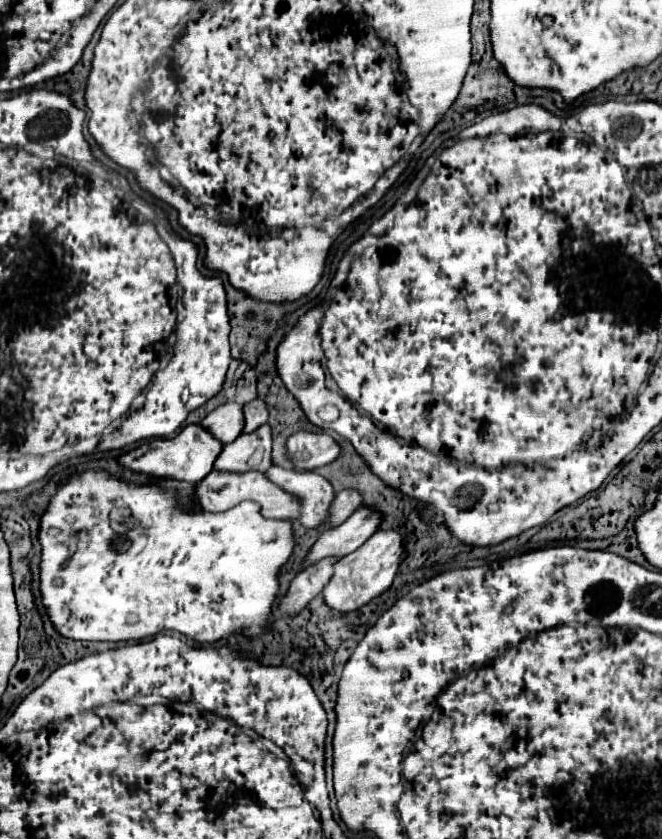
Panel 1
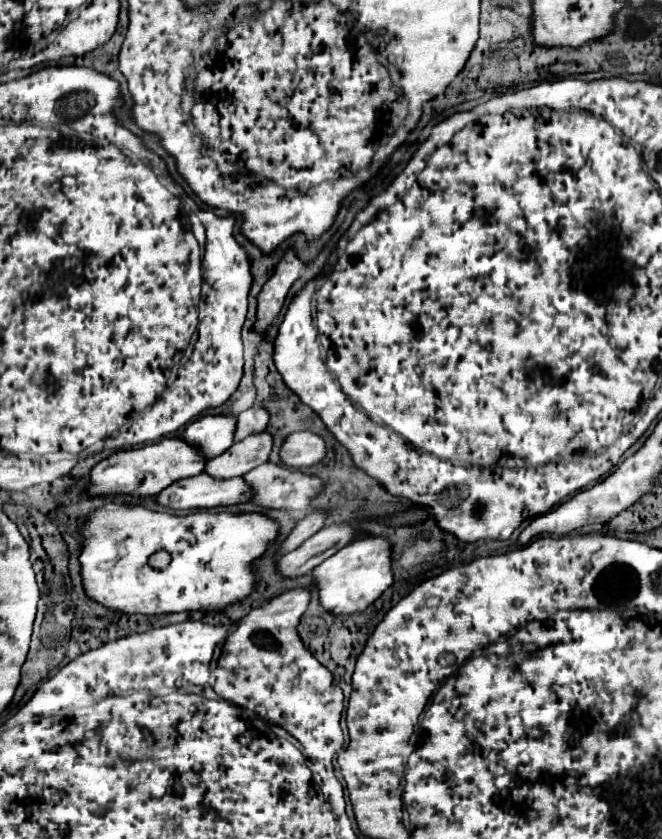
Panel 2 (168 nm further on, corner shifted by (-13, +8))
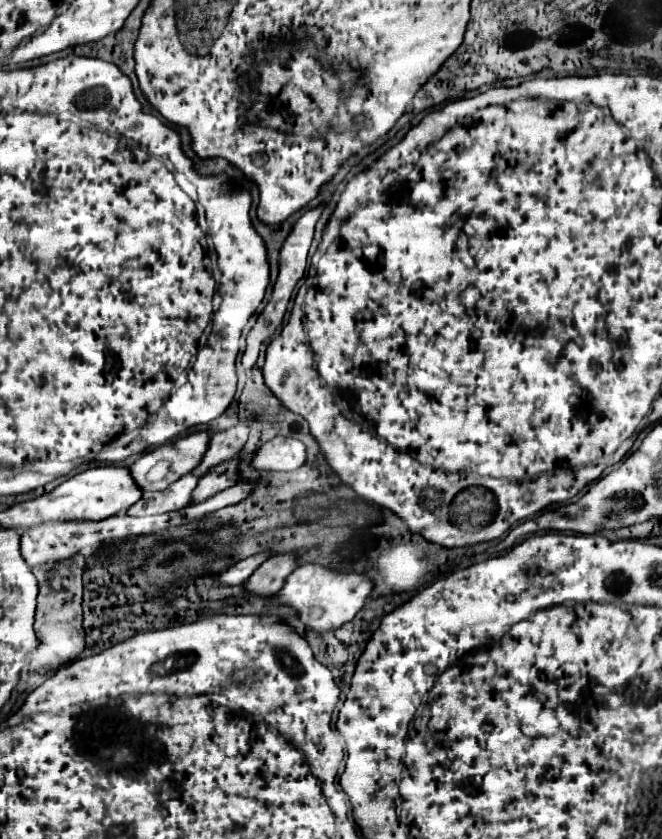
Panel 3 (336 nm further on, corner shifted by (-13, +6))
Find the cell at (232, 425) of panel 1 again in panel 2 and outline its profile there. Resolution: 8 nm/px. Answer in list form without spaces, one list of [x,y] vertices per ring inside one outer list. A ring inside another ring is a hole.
[[[204,415],[198,421],[190,423],[180,433],[180,437],[184,437],[192,445],[198,445],[212,459],[232,447],[236,423],[238,419],[232,415]]]

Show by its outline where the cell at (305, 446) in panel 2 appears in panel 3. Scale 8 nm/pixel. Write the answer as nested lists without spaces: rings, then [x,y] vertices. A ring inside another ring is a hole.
[[[274,437],[256,449],[250,467],[256,471],[294,471],[304,465],[306,447],[292,437]]]

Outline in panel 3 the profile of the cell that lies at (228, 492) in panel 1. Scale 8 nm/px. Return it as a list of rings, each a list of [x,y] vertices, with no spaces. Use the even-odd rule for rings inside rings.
[[[184,475],[164,491],[150,491],[142,493],[142,497],[128,509],[128,515],[160,515],[170,513],[186,507],[192,499],[192,489],[196,487],[198,479],[194,475]]]

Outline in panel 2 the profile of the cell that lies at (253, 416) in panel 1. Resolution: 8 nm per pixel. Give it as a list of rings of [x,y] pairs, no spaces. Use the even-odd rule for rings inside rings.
[[[254,403],[250,409],[242,411],[238,415],[238,425],[236,425],[236,441],[242,441],[250,433],[264,431],[270,421],[270,413],[262,409],[260,403]]]

